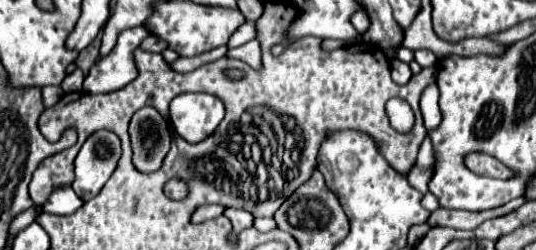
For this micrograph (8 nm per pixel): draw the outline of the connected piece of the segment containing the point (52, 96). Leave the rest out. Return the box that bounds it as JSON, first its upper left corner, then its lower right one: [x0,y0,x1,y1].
[43,87,63,107]

